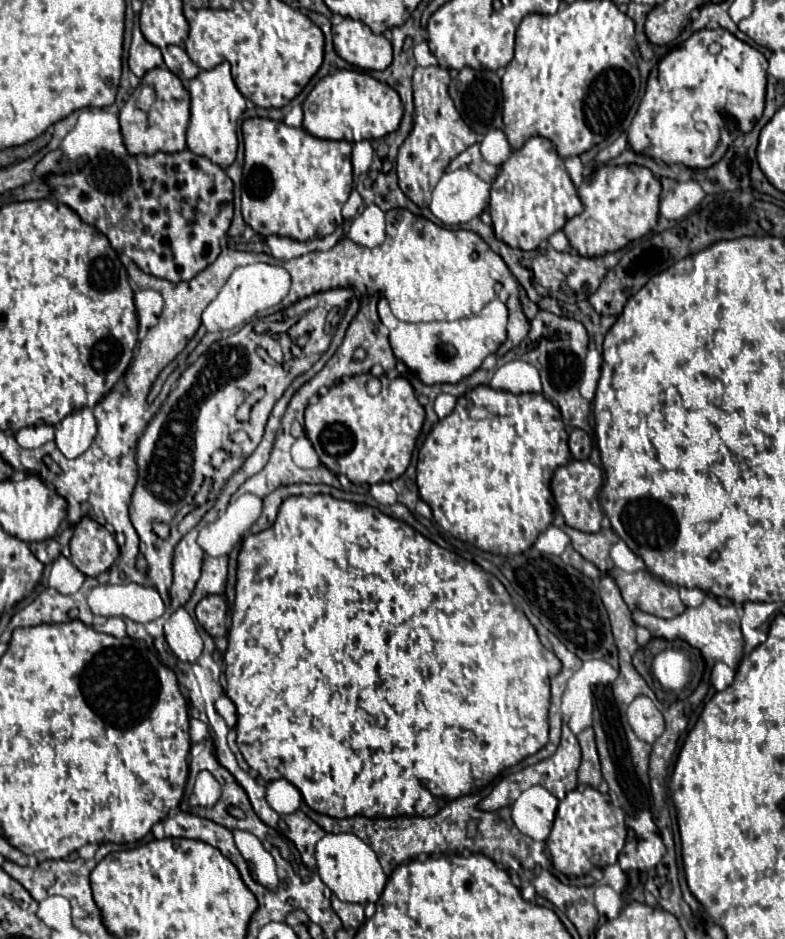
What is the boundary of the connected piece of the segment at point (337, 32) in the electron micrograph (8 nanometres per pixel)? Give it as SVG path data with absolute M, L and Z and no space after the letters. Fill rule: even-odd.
M344 18L338 26L332 26L332 34L334 34L334 50L348 64L364 70L386 70L392 64L390 40L384 34L374 34L366 24L352 18Z

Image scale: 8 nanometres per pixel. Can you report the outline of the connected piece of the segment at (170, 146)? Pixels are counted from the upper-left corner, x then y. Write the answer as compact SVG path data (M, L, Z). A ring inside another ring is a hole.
M154 68L146 72L138 88L130 94L120 110L122 138L132 156L156 152L182 152L186 148L186 128L190 120L190 95L183 83L168 68Z

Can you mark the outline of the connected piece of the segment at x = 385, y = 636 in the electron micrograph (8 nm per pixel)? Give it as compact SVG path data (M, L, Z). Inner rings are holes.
M316 494L312 498L306 496L290 496L282 502L276 522L258 532L258 534L250 534L244 538L240 552L238 552L238 572L236 572L236 600L234 600L234 610L232 610L232 626L228 632L228 650L224 654L224 662L226 662L226 696L234 702L236 706L236 744L238 750L242 752L244 760L248 762L248 766L252 770L258 772L258 776L264 782L272 782L278 778L288 780L290 784L294 784L302 798L306 800L306 804L326 816L332 818L346 818L346 816L368 816L368 818L390 818L390 816L434 816L438 810L442 810L446 804L450 804L452 800L472 794L474 786L484 786L490 780L494 780L500 772L504 772L506 768L518 764L520 760L524 760L526 756L536 754L540 748L546 746L548 742L548 708L550 708L550 678L556 676L562 668L562 662L554 656L554 652L550 652L548 648L542 646L534 626L528 622L528 618L518 612L512 606L510 594L506 592L504 584L492 576L490 572L482 570L478 564L460 558L458 554L440 548L438 544L430 542L428 538L424 538L420 532L416 532L412 526L408 526L402 520L390 518L386 514L382 514L378 508L366 506L366 504L354 504L354 502L344 502L344 500L336 500L332 496L324 496L324 494Z

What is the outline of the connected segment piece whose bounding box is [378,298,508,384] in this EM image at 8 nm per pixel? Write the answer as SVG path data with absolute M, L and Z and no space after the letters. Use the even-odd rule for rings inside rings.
M386 298L378 300L378 314L382 324L390 330L390 346L394 356L400 358L424 384L458 384L480 368L488 354L494 354L506 340L508 310L500 300L490 302L476 318L462 318L456 322L438 324L402 324L392 316Z

